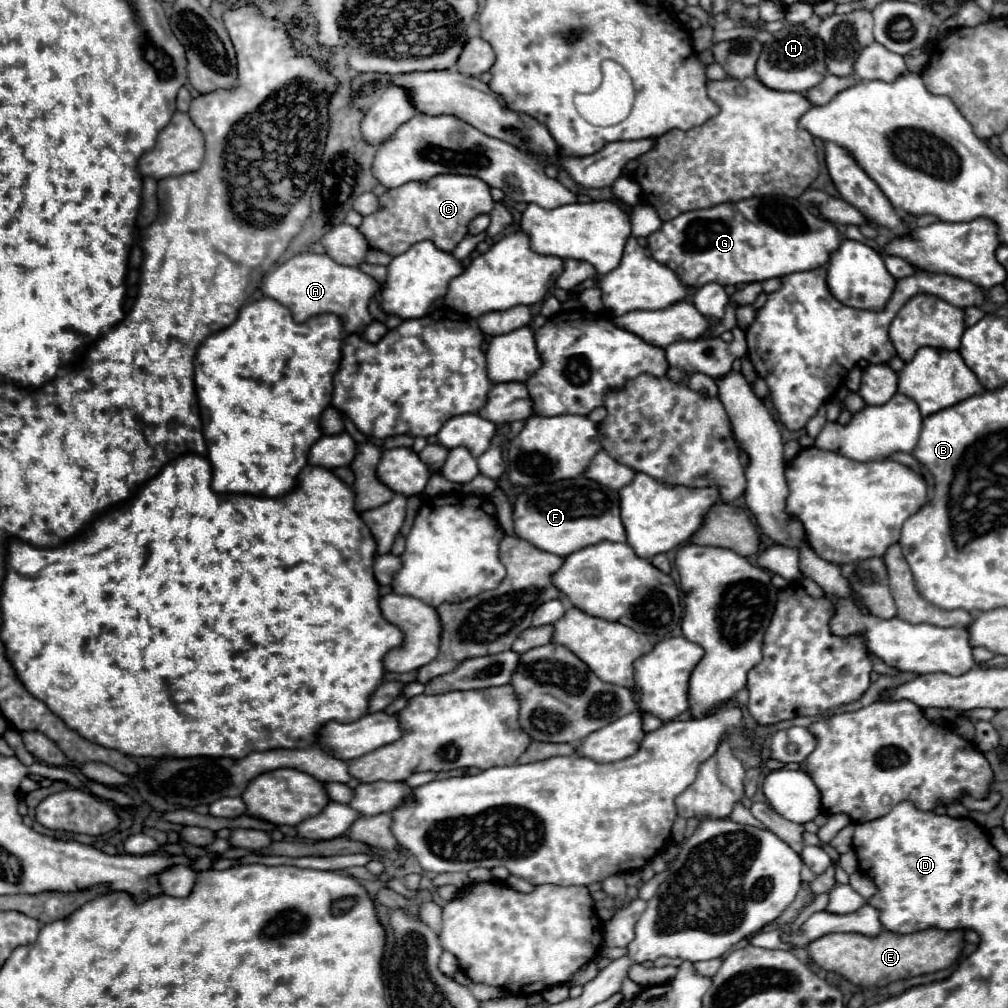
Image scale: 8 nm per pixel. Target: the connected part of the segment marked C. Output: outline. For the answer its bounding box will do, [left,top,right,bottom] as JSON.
[359,175,495,257]

